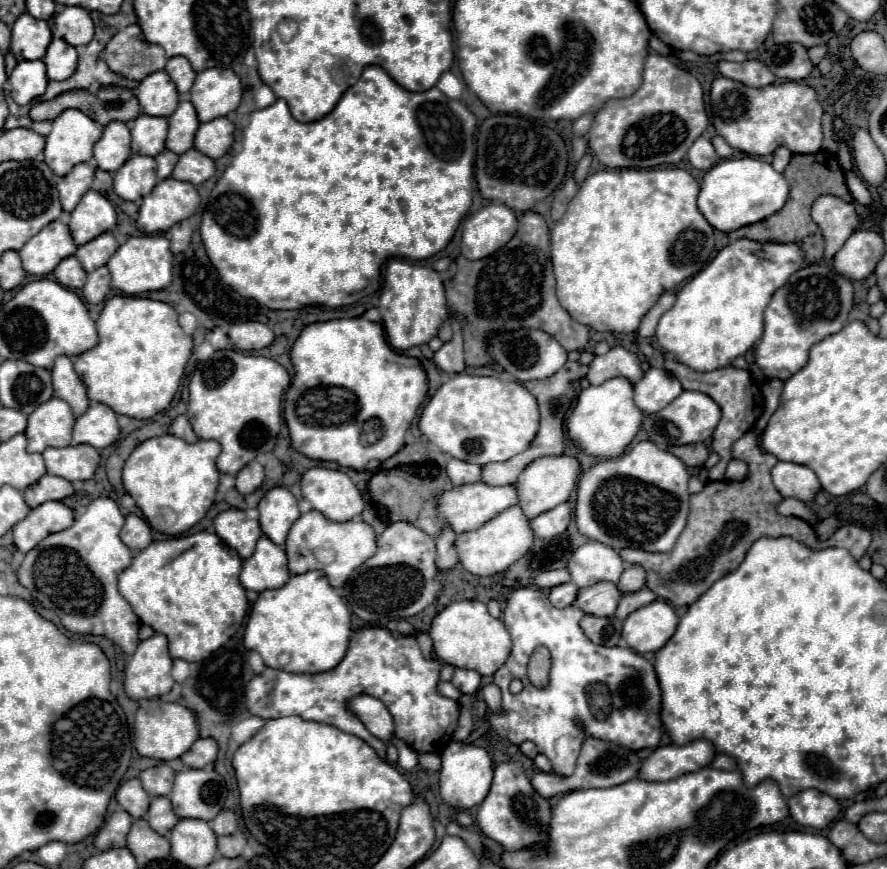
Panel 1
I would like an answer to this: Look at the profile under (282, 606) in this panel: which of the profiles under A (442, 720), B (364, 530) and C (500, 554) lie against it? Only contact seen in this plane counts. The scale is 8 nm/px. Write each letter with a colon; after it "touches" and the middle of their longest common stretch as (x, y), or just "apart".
A: touches (314, 672)
B: touches (319, 570)
C: apart

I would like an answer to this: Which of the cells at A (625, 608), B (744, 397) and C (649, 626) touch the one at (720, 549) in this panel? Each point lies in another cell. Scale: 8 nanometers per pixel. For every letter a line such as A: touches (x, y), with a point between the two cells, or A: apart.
A: touches (651, 590)
B: touches (737, 439)
C: touches (666, 601)

